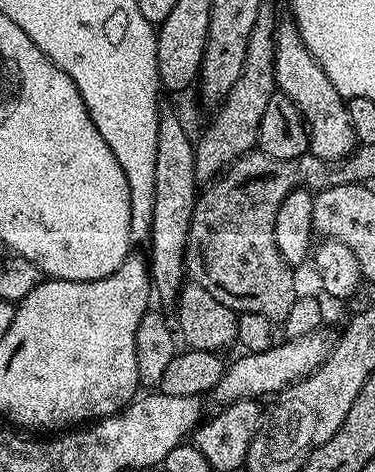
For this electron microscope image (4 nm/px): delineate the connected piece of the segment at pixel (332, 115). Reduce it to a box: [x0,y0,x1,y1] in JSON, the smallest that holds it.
[274,20,356,162]

